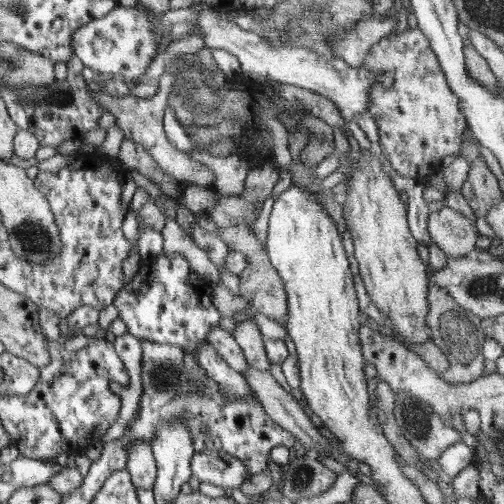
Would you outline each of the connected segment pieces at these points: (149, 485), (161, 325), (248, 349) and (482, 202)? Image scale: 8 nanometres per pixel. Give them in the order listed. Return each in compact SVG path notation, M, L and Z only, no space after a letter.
M134 441L128 449L126 470L132 474L136 488L152 490L157 477L157 466L151 445L144 441Z
M179 252L160 254L140 262L139 270L116 296L119 317L140 341L179 348L193 348L207 339L214 326L220 326L218 309L211 301L214 285L199 275Z
M254 320L243 321L233 330L235 342L241 347L250 366L270 371L271 361L265 351L264 339Z
M482 155L478 162L474 162L470 166L460 193L476 217L488 215L492 206L503 200L498 179L488 168L488 164Z

